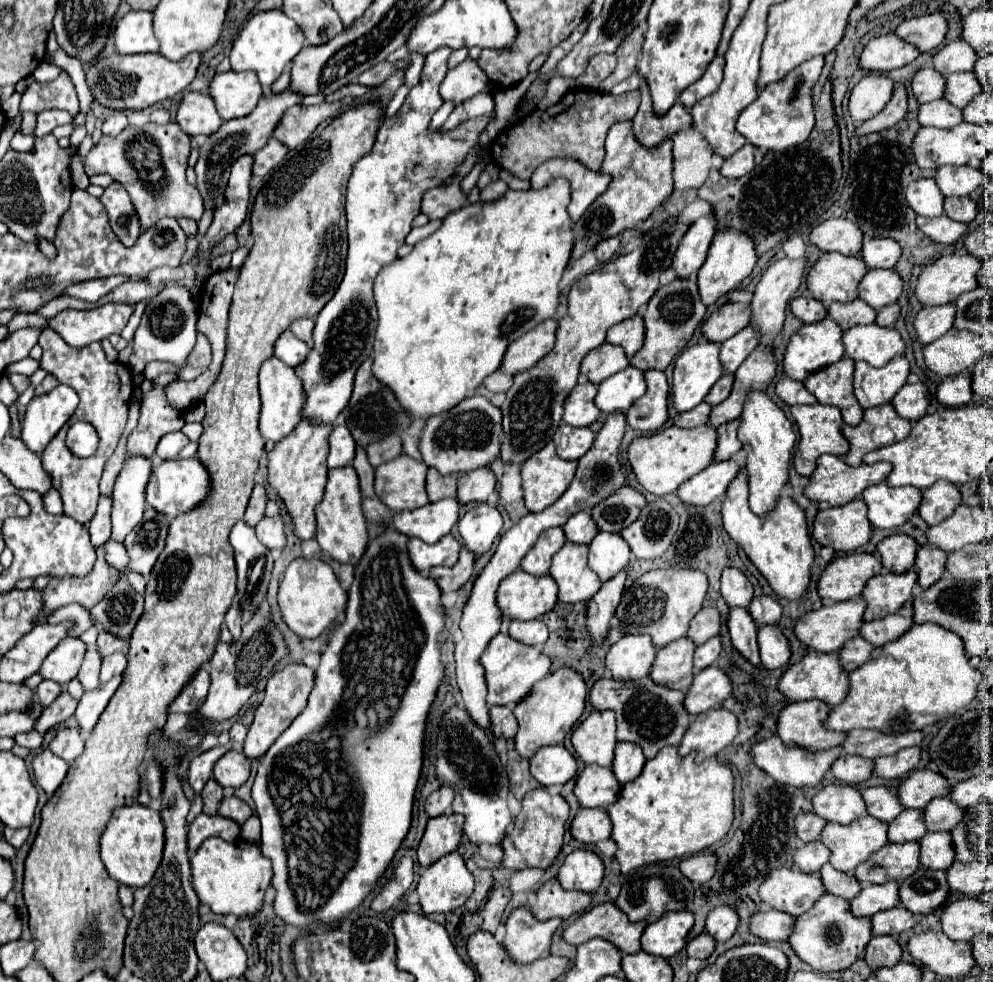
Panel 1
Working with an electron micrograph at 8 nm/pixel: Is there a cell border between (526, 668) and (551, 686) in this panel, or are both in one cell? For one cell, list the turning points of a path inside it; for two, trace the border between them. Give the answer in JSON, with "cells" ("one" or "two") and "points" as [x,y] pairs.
{"cells":"two","points":[[513,707],[530,694],[536,683],[546,678],[550,673]]}

